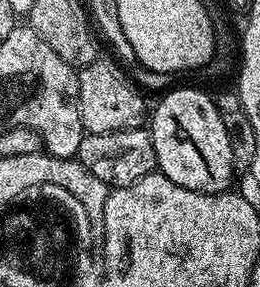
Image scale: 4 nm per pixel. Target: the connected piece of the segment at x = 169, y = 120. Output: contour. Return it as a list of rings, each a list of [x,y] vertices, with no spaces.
[[[171,89],[149,113],[149,132],[153,139],[158,172],[189,191],[226,193],[232,188],[237,162],[231,134],[225,131],[215,98],[199,89]]]

